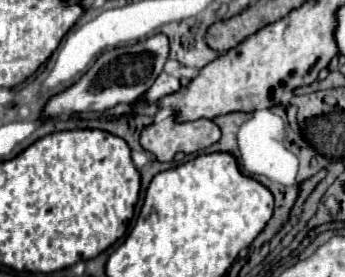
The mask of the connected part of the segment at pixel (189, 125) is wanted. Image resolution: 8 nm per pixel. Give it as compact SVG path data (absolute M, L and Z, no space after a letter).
M176 113L168 115L166 119L158 123L150 123L140 133L140 145L154 153L158 161L172 161L176 153L196 153L200 149L206 149L214 145L220 139L220 127L210 119L196 119L196 121L178 121Z

